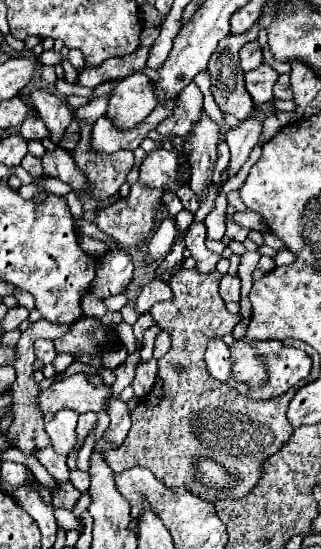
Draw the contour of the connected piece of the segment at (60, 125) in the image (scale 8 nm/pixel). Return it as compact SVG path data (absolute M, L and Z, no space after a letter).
M34 90L30 96L32 96L32 102L34 102L40 118L44 120L44 124L50 130L50 140L54 144L60 144L68 126L72 124L70 106L48 90Z

